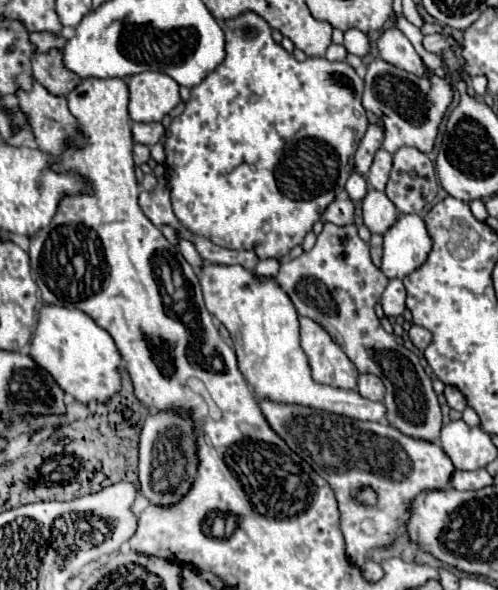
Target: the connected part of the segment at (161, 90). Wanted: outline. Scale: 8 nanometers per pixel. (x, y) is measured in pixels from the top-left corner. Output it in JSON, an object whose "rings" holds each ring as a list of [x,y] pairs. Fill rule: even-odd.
{"rings":[[[142,72],[126,80],[130,92],[128,112],[134,122],[160,122],[180,104],[178,84],[160,72]]]}

